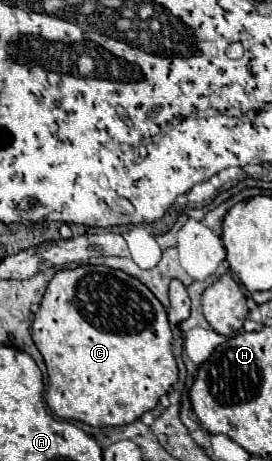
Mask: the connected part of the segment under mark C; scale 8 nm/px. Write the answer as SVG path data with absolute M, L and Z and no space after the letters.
M81 265L77 269L69 269L69 271L57 271L55 277L49 281L47 285L47 291L43 295L43 301L39 305L39 311L35 313L35 319L33 319L33 341L39 349L39 353L43 355L45 359L45 365L47 365L47 375L49 375L49 389L47 389L47 407L61 419L75 419L75 421L83 421L87 425L93 425L93 427L117 427L117 425L129 425L133 421L137 421L145 411L151 411L157 403L159 403L159 397L169 393L169 389L177 383L177 363L175 363L175 357L171 353L171 331L169 331L169 321L167 321L167 311L165 307L161 305L161 301L135 277L123 273L123 271L117 271L117 269L111 269L111 267L105 267L105 265Z

